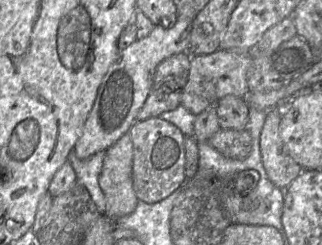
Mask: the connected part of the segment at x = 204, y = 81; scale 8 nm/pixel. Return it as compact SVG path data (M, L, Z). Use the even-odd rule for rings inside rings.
M219 49L207 55L191 56L191 66L186 85L182 89L181 104L192 114L199 115L210 106L227 96L246 98L250 92L247 73L252 64L252 53L249 51L226 51Z

